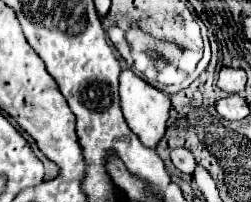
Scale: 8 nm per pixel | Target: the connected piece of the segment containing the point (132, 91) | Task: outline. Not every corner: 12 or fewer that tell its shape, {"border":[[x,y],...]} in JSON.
{"border":[[132,70],[120,74],[128,128],[148,148],[166,132],[170,98]]}

